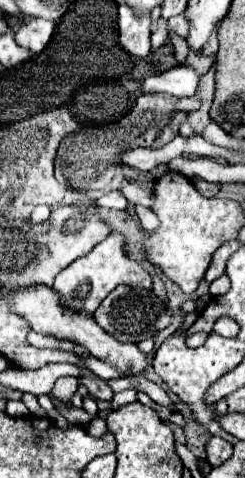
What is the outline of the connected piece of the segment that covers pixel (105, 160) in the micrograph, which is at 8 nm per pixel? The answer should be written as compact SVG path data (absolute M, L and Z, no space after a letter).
M199 91L191 97L173 97L173 95L141 95L135 107L125 115L125 123L103 125L103 127L87 127L85 131L75 131L67 135L57 151L55 159L55 177L67 187L79 193L91 193L105 189L115 173L115 167L121 165L121 155L133 147L151 147L157 137L157 125L167 111L186 111L190 113L199 109L201 97Z

